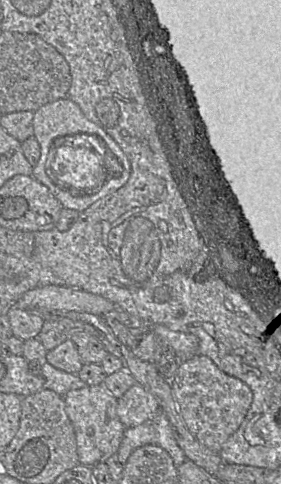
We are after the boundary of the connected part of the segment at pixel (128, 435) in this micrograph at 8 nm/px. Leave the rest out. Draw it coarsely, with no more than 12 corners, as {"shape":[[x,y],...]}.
{"shape":[[160,410],[126,428],[118,450],[125,465],[145,445],[164,449],[178,468],[187,459]]}

